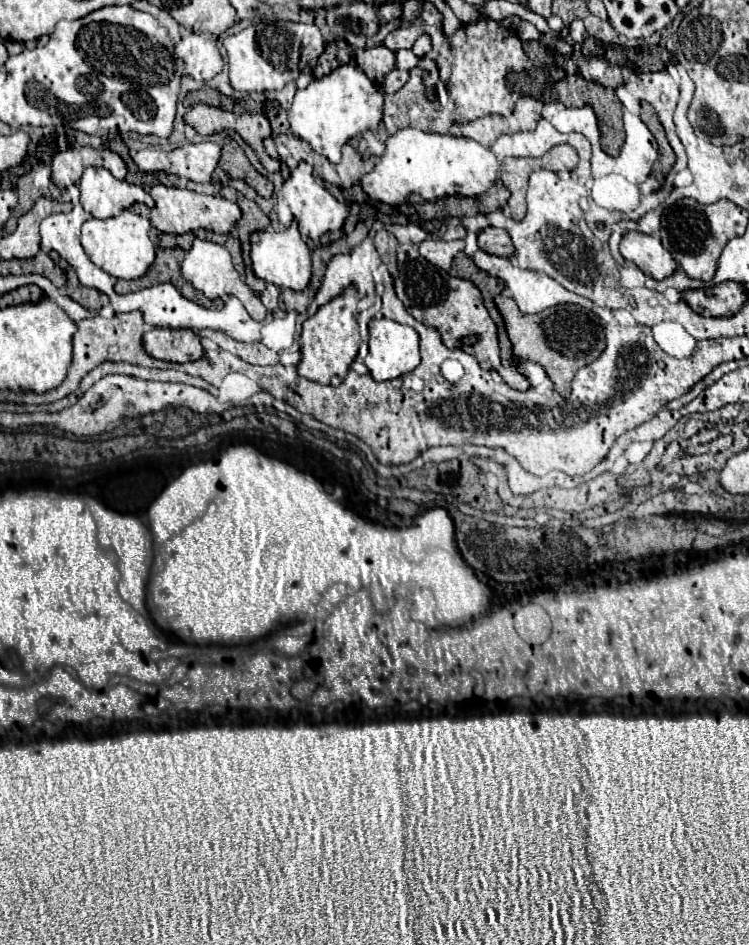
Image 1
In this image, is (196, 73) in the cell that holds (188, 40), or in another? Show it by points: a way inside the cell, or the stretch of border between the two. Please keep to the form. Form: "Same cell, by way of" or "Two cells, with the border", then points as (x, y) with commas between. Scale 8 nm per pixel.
Same cell, by way of (201, 47)

